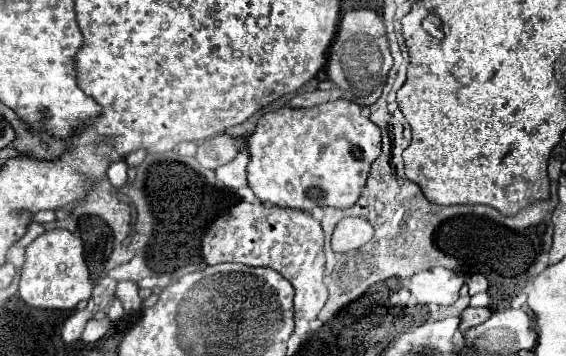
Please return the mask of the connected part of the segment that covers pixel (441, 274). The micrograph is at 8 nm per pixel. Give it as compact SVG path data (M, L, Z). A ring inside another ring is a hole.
M432 267L412 275L408 289L420 305L450 305L458 299L458 289L462 283L462 273L444 267Z

